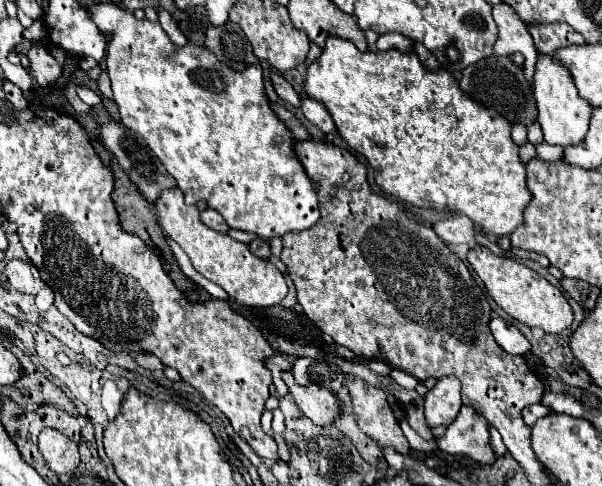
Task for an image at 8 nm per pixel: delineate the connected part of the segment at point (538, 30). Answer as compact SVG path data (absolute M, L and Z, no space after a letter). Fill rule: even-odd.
M527 24L527 32L533 38L533 44L537 52L541 54L551 54L559 46L571 46L571 44L583 44L583 36L575 32L567 24Z

